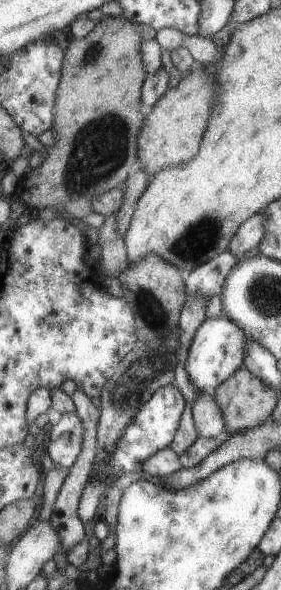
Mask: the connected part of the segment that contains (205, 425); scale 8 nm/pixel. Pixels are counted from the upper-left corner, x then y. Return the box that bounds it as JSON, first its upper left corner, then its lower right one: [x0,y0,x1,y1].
[193,391,225,439]

